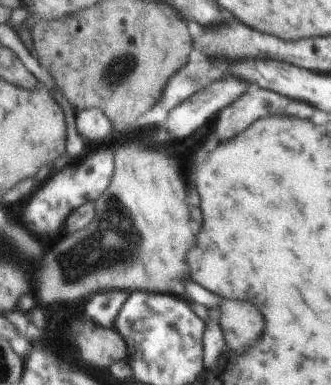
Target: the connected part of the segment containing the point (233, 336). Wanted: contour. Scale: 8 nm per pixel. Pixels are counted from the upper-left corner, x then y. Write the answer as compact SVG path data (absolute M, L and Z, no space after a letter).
M221 298L218 315L226 344L235 352L245 352L263 334L265 318L251 302Z

